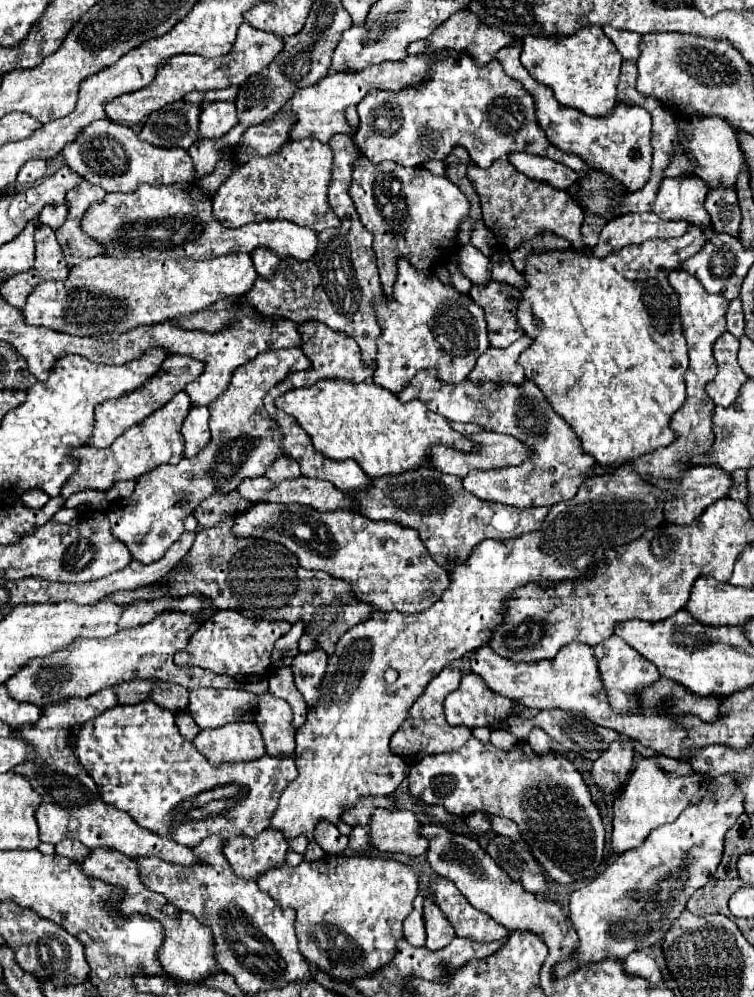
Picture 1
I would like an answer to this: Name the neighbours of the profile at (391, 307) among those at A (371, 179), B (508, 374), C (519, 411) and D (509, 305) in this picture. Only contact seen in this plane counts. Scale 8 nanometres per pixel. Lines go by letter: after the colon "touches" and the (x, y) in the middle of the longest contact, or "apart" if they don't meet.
A: touches (396, 273)
B: touches (477, 359)
C: touches (437, 378)
D: touches (484, 317)

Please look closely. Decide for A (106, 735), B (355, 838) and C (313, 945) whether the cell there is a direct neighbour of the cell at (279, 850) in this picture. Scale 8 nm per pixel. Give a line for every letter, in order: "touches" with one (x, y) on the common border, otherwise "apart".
A: touches (246, 835)
B: apart
C: touches (270, 868)

